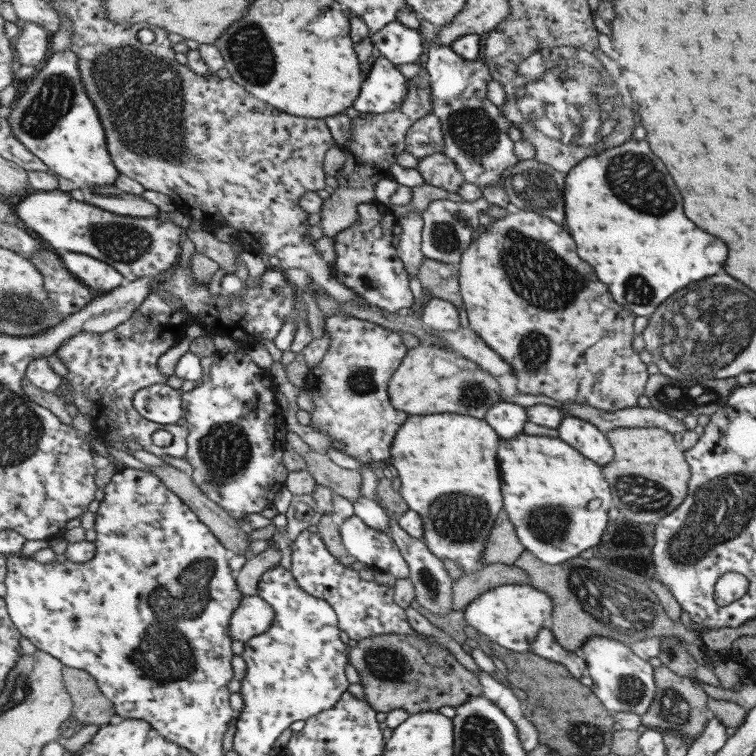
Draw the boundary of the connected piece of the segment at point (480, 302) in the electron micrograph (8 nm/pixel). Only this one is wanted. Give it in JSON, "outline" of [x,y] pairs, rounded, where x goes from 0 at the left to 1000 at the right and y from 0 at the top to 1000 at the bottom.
{"outline":[[[676,276],[673,283],[655,291],[632,308],[626,323],[620,325],[620,331],[616,331],[612,336],[606,353],[608,384],[622,434],[631,439],[655,466],[659,466],[663,474],[671,476],[684,489],[683,500],[685,505],[683,513],[689,521],[705,521],[705,524],[717,521],[741,533],[747,532],[747,536],[763,532],[766,536],[778,536],[803,546],[844,537],[843,529],[848,526],[848,521],[853,521],[853,511],[856,511],[860,496],[856,492],[856,481],[845,474],[844,466],[837,463],[837,447],[840,447],[840,429],[837,426],[840,426],[843,415],[813,399],[813,394],[803,384],[803,378],[798,373],[792,373],[792,368],[790,368],[787,357],[782,354],[782,349],[776,349],[774,344],[766,341],[763,323],[761,323],[758,312],[753,307],[747,307],[739,296],[734,296],[722,284],[716,284],[708,279]]]}

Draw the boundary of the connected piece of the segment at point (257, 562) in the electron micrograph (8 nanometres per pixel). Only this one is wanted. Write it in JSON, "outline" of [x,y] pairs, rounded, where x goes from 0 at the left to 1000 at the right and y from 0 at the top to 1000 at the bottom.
{"outline":[[[356,720],[348,731],[327,739],[311,763],[321,787],[340,787],[340,783],[343,783],[343,770],[345,770],[348,759],[353,754],[364,751],[372,741],[374,741],[372,725],[356,722]]]}

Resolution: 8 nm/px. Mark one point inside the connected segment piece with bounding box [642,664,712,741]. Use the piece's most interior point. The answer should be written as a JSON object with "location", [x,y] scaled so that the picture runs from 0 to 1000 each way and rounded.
{"location":[899,934]}

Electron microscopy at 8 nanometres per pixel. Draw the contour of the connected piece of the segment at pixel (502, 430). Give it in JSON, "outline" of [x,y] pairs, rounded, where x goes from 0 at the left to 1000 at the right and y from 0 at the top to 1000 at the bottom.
{"outline":[[[660,532],[644,548],[644,558],[663,579],[681,581],[694,574],[694,561],[701,558],[700,540],[679,532]]]}

